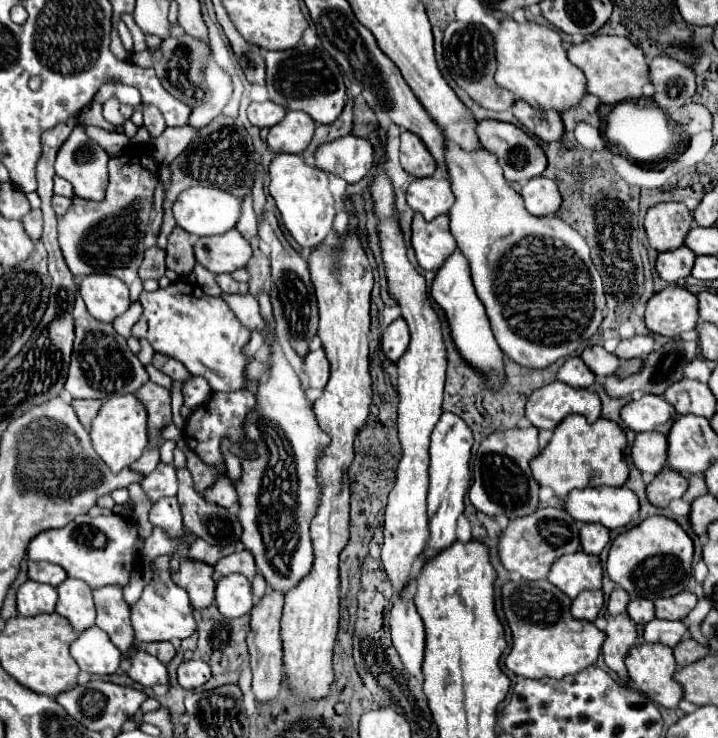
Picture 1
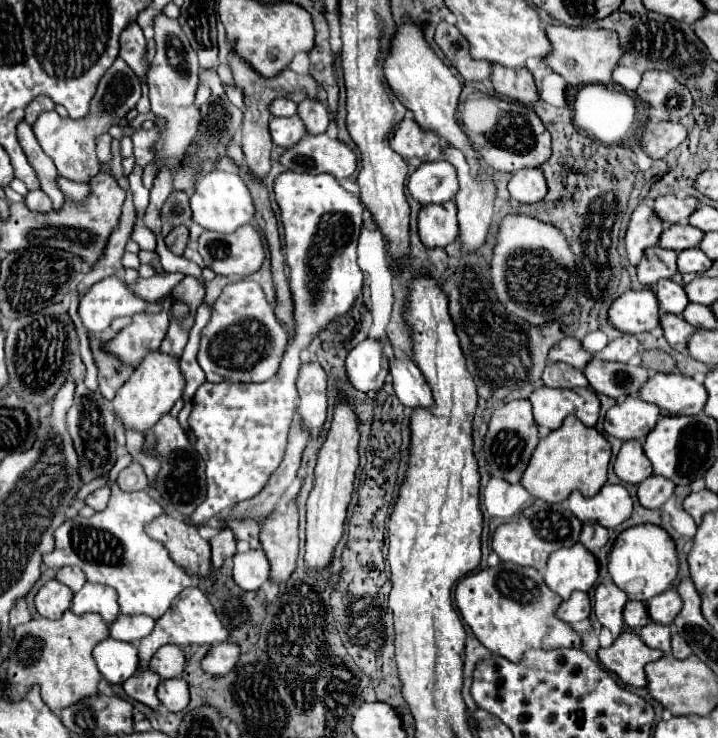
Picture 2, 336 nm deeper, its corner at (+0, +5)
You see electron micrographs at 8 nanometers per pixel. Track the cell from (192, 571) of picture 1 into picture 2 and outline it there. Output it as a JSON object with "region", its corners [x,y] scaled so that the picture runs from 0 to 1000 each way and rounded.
{"region":[[[224,696],[205,713],[205,724],[221,732],[238,751],[238,759],[249,770],[269,775],[272,780],[288,780],[294,772],[291,734],[283,732],[272,713]]]}

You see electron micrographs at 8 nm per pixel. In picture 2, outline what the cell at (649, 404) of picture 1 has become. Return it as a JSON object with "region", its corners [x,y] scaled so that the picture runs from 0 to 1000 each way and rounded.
{"region":[[[870,539],[843,561],[843,585],[865,596],[898,596],[915,575],[921,556],[890,539]]]}

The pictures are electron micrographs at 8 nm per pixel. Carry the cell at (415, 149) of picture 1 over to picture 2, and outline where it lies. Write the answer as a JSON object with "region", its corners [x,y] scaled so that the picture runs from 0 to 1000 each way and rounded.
{"region":[[[564,160],[553,171],[545,187],[545,201],[556,206],[564,217],[584,214],[586,220],[606,220],[614,209],[614,192],[609,182],[589,179],[572,160]]]}

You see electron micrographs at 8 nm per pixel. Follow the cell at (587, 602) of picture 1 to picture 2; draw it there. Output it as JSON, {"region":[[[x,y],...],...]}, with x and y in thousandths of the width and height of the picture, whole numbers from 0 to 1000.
{"region":[[[798,802],[795,810],[787,813],[776,827],[776,837],[790,846],[815,840],[820,837],[820,832],[823,832],[823,816],[820,816],[818,802]]]}

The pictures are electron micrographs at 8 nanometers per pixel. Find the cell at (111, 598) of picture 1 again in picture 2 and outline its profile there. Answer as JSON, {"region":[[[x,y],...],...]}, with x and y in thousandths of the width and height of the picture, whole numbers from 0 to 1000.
{"region":[[[199,905],[199,908],[191,908],[174,927],[171,927],[171,935],[177,938],[177,943],[199,951],[202,957],[219,962],[221,959],[221,949],[216,943],[216,935],[219,935],[219,927],[221,927],[224,916],[219,911],[210,911],[208,905]]]}

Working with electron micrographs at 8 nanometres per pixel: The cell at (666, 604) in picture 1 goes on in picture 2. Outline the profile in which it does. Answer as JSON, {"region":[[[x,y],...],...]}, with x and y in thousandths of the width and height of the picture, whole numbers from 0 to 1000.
{"region":[[[932,797],[929,802],[907,810],[901,816],[901,827],[904,827],[904,835],[909,843],[915,846],[937,846],[940,835],[946,832],[946,824],[948,824],[948,813],[946,813],[946,805],[940,797]]]}

